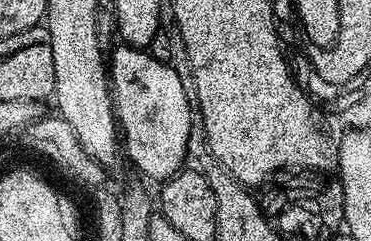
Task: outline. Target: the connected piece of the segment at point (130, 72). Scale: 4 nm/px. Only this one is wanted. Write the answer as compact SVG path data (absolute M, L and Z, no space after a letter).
M119 45L119 48L109 55L109 78L115 118L122 142L125 144L126 158L128 155L151 179L170 179L184 166L183 158L186 157L187 146L191 143L193 116L189 109L189 101L185 97L185 85L181 85L181 77L177 77L170 63L155 60L146 50Z

